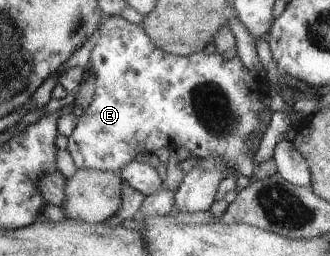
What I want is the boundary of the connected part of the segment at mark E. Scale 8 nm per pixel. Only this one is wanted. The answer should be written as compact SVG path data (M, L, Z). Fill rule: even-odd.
M110 16L99 29L99 38L91 50L89 70L95 75L95 94L76 127L66 137L67 150L77 169L97 169L118 172L136 158L138 153L153 153L166 147L175 151L186 147L193 157L202 160L220 158L234 170L235 175L256 175L254 154L261 142L261 113L268 109L262 105L264 93L252 89L253 73L244 67L240 58L222 57L202 50L189 56L177 56L160 49L141 24L133 24L122 16Z

